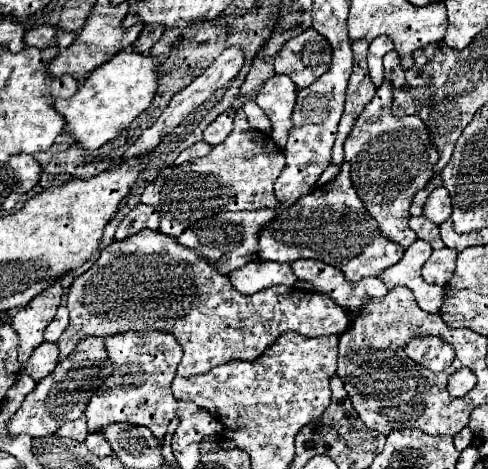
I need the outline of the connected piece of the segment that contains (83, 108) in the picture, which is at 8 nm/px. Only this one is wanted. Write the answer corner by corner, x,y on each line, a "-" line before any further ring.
120,52
106,64
98,66
78,88
72,98
56,98
54,108
64,118
64,132
70,134
84,150
96,150
116,138
128,124
144,112
158,86
158,58
136,52

